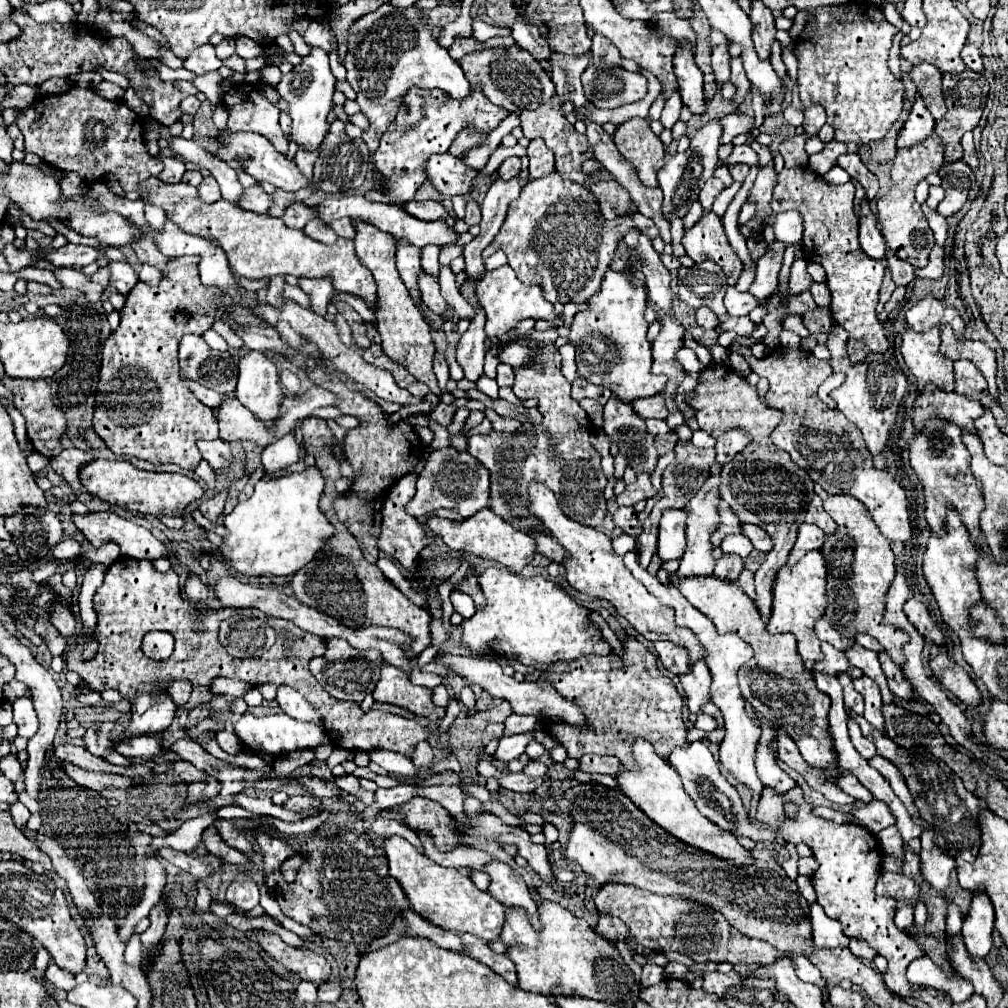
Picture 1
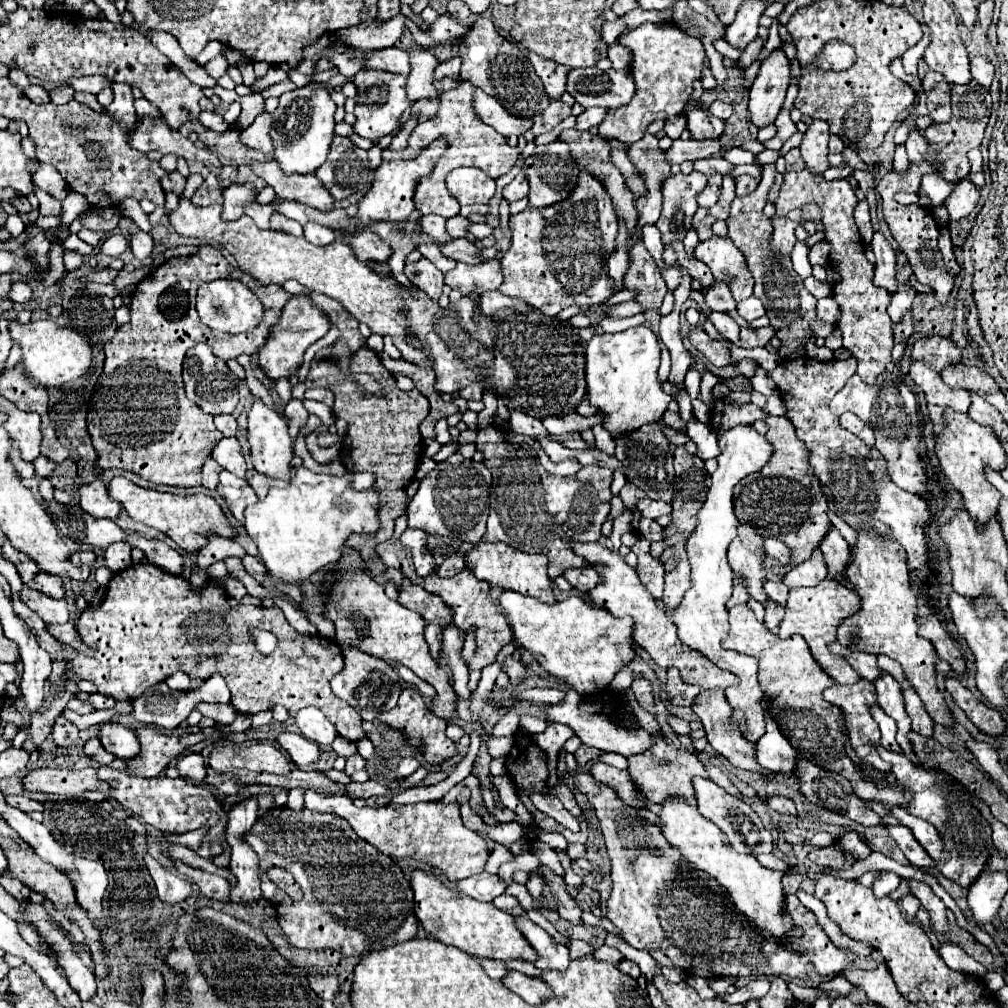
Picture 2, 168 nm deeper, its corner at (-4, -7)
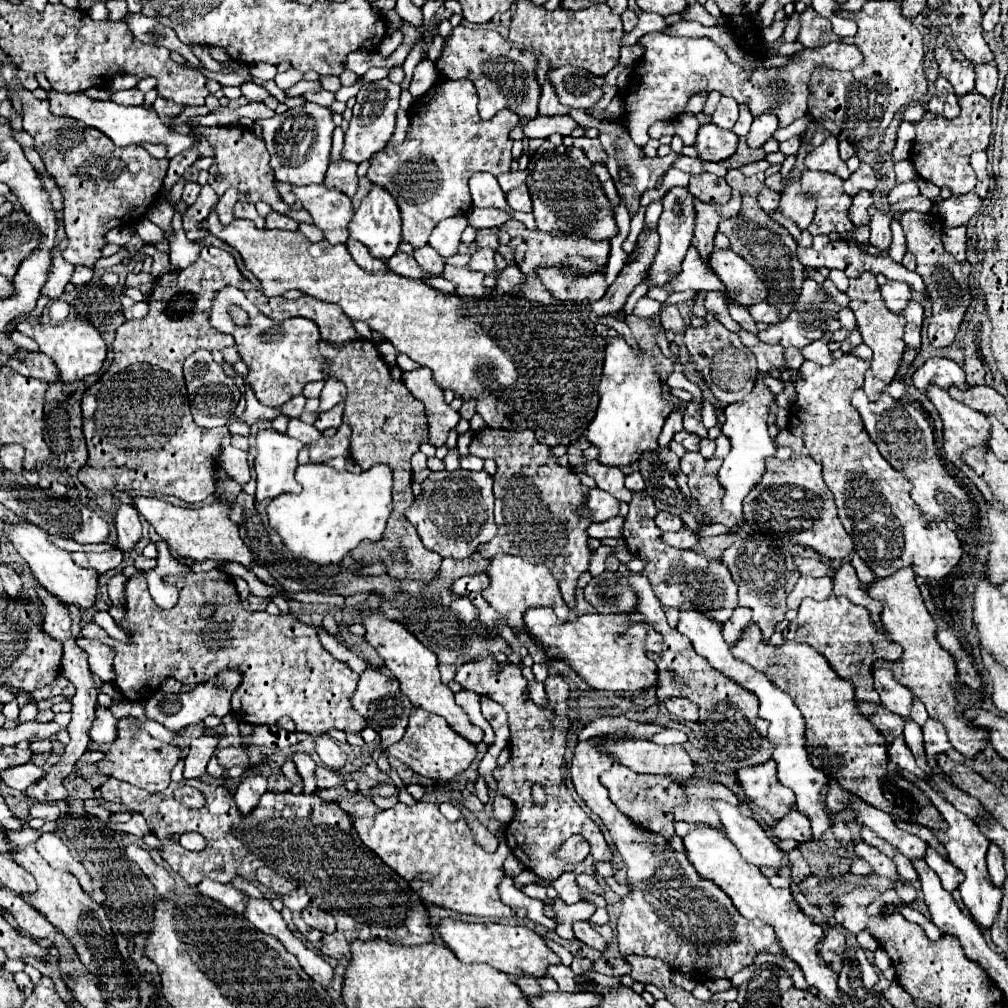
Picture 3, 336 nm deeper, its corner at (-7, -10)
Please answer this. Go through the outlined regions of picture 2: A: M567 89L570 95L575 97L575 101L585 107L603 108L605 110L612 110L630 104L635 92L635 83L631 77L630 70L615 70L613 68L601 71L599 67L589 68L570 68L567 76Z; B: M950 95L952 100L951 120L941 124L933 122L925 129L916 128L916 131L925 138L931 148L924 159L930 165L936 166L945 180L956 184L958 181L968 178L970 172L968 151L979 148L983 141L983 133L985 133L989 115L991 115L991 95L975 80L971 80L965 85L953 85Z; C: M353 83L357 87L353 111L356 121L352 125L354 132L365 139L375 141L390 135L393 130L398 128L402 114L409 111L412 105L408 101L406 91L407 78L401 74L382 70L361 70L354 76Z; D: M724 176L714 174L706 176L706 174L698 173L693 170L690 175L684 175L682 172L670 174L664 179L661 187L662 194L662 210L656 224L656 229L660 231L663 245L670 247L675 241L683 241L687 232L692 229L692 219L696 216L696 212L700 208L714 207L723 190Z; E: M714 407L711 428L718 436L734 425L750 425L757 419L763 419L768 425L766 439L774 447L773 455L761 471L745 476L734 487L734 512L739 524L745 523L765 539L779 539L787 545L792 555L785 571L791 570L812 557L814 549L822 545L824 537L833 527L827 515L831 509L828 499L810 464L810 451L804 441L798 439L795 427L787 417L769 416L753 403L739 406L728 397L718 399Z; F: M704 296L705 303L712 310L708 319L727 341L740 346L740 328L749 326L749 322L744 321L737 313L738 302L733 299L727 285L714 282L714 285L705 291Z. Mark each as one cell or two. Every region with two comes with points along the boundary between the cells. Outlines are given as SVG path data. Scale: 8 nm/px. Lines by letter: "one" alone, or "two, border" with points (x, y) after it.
A: one
B: one
C: one
D: two, border (708, 176), (703, 188), (695, 197), (699, 208)
E: one
F: two, border (712, 312), (717, 311), (728, 314), (740, 327)

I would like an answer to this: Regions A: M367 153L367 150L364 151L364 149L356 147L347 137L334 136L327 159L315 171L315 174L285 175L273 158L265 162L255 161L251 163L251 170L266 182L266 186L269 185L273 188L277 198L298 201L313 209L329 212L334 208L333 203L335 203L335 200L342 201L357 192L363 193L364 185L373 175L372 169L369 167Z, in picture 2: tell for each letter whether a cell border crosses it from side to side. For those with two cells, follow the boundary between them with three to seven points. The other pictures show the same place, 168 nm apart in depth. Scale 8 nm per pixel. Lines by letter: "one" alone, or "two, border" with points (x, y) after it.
A: two, border (314, 175), (324, 187), (335, 199)

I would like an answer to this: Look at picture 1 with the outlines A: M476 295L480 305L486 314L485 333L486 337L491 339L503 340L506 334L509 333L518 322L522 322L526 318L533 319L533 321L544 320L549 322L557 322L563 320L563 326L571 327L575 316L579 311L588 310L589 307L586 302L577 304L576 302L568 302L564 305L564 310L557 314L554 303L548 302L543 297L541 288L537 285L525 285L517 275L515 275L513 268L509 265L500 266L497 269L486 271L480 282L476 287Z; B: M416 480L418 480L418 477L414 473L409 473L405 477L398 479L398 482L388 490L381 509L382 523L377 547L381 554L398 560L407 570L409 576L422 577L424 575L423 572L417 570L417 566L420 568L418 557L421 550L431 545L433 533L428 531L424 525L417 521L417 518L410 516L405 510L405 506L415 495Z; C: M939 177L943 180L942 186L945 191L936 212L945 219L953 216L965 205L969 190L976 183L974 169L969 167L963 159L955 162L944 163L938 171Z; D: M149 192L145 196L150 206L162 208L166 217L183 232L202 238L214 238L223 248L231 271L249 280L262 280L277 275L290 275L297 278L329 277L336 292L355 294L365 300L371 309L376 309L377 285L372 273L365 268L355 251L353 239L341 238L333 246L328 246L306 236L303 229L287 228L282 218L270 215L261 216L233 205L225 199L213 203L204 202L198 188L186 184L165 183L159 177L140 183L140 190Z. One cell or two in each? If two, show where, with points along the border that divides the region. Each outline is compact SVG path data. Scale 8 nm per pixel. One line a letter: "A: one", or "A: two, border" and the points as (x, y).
A: one
B: one
C: one
D: one

